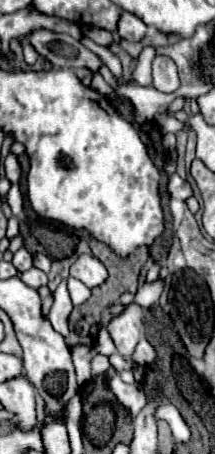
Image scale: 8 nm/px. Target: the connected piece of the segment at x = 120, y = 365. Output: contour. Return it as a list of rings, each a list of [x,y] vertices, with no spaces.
[[[113,353],[111,357],[109,357],[109,361],[111,361],[111,365],[115,367],[115,371],[117,373],[121,373],[121,371],[125,371],[125,369],[133,369],[135,367],[135,363],[131,361],[131,359],[125,359],[123,355],[119,355],[119,353]]]

